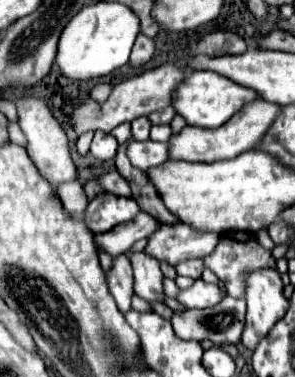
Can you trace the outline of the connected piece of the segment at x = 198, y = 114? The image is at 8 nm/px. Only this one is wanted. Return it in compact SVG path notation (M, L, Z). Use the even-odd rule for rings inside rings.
M191 71L189 77L185 79L185 83L181 83L177 93L173 95L173 107L179 115L183 115L187 119L189 125L217 129L223 123L227 123L245 103L251 103L255 99L259 99L259 95L255 91L249 91L249 89L237 85L231 79L227 79L215 71Z

